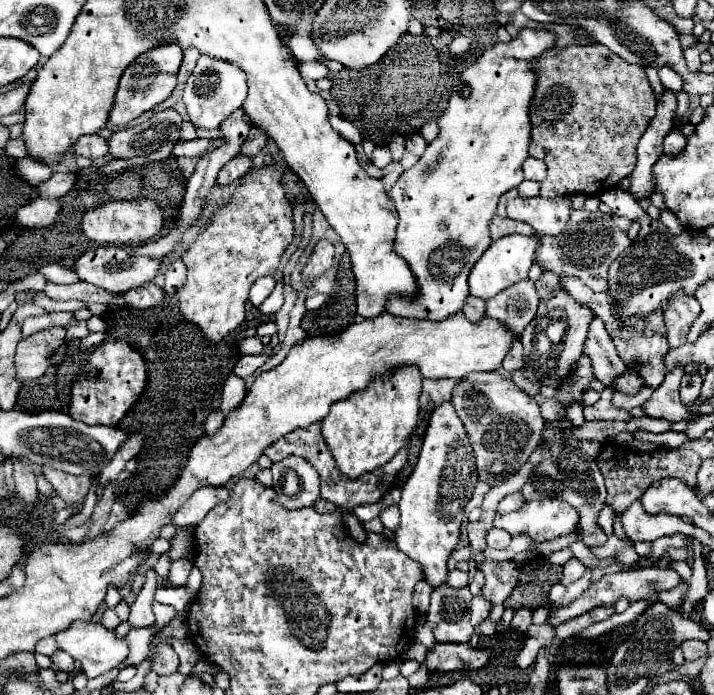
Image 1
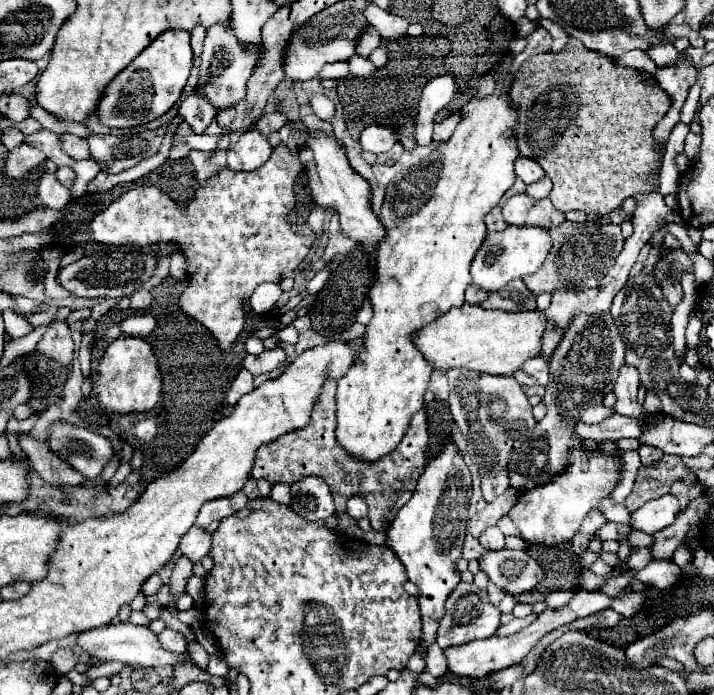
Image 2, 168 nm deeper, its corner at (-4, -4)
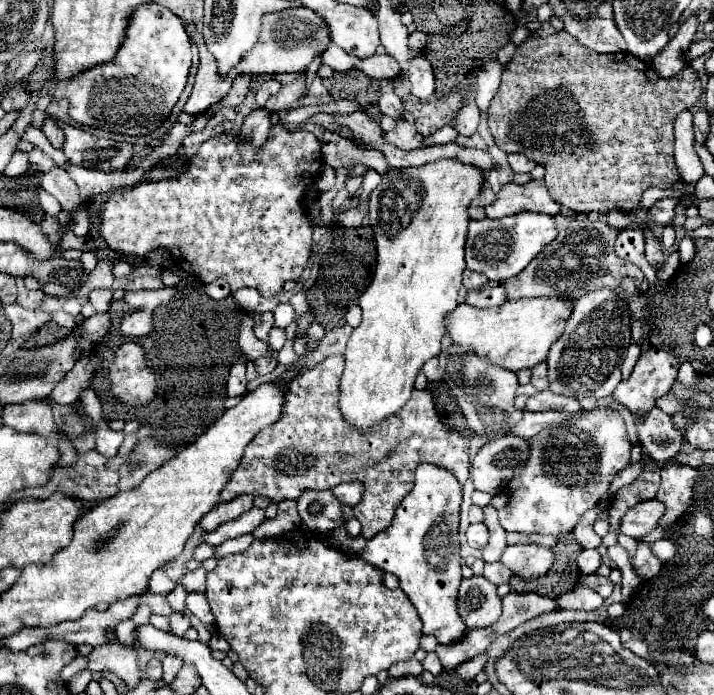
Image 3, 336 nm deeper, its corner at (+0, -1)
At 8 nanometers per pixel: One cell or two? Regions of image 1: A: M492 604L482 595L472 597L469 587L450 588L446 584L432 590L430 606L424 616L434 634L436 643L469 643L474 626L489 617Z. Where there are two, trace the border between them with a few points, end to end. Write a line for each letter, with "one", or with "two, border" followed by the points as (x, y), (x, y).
A: two, border (472, 597), (469, 607), (469, 621), (473, 627)

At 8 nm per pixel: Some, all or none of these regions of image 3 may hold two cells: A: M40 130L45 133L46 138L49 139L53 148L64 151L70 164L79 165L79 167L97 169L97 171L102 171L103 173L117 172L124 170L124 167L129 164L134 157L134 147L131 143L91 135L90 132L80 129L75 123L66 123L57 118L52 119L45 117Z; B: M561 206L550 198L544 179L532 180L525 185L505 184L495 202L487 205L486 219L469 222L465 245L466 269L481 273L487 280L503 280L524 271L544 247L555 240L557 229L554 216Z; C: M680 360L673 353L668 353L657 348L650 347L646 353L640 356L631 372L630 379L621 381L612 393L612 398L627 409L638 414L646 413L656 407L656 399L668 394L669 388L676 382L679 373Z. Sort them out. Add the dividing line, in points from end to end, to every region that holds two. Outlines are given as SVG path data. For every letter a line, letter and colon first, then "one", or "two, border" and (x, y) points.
A: two, border (55, 119), (64, 135), (62, 150)
B: two, border (553, 216), (546, 213), (523, 210), (501, 218), (487, 218)
C: one

